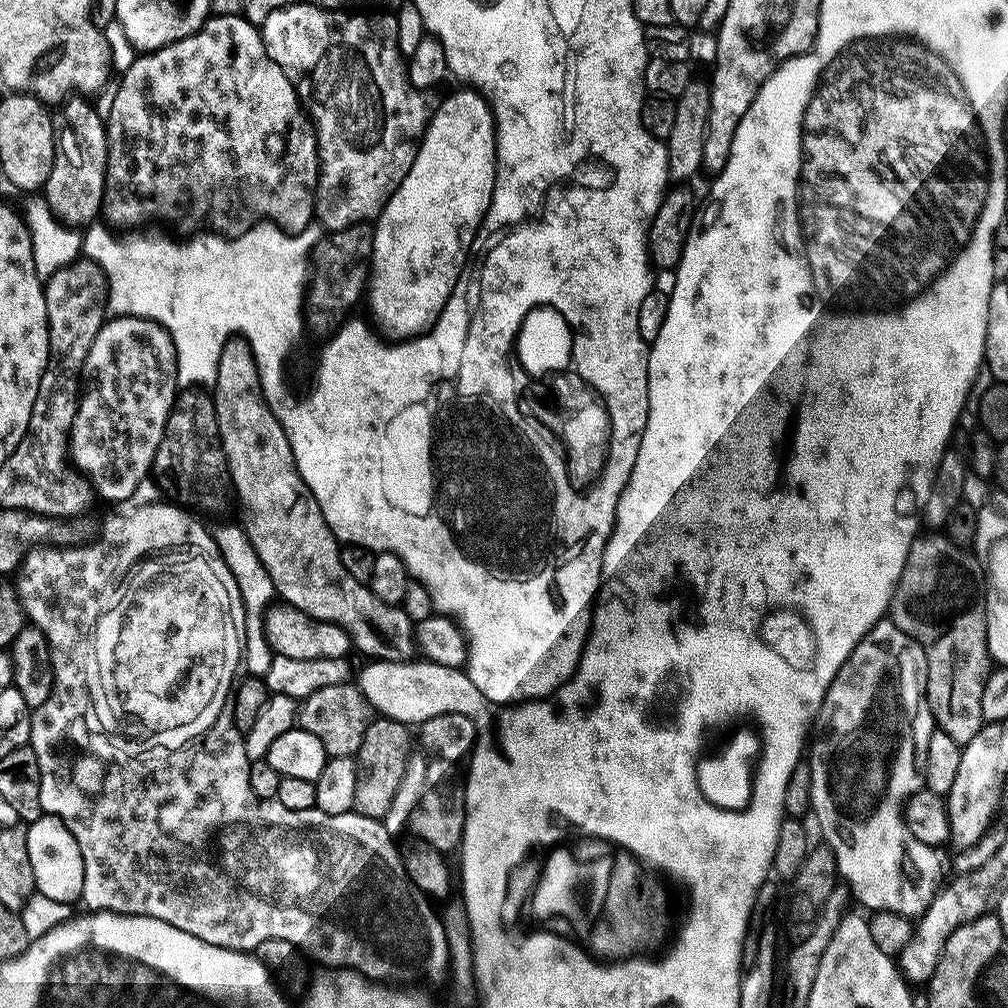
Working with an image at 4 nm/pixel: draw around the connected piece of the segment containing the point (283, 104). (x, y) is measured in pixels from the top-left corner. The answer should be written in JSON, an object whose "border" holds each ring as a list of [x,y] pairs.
{"border":[[[209,15],[200,31],[193,36],[182,38],[173,44],[167,44],[156,52],[145,52],[137,55],[129,68],[123,69],[120,85],[112,96],[112,105],[106,111],[106,127],[108,130],[108,165],[106,166],[106,182],[104,183],[104,207],[102,216],[113,229],[140,230],[143,224],[151,220],[161,220],[164,224],[192,224],[200,228],[205,224],[208,230],[235,238],[244,232],[250,232],[257,224],[267,222],[276,225],[284,232],[298,234],[306,230],[306,226],[314,220],[314,193],[316,180],[320,176],[320,154],[316,151],[316,129],[308,119],[300,98],[297,96],[290,78],[270,58],[264,45],[261,29],[244,19],[243,15],[216,16]]]}

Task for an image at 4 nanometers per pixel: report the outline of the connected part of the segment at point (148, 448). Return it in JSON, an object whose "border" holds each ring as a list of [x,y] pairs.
{"border":[[[120,314],[105,319],[86,354],[80,406],[70,433],[71,459],[81,464],[79,467],[99,495],[101,492],[108,500],[128,500],[139,490],[140,483],[149,479],[158,446],[168,426],[168,418],[173,415],[178,400],[176,388],[178,353],[169,329],[154,320],[143,320],[138,314]]]}

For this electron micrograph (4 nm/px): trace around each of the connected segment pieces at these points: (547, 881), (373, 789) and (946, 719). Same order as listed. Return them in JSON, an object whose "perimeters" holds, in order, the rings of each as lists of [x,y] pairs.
{"perimeters":[[[[564,846],[555,847],[558,848],[556,850],[551,849],[549,854],[545,857],[537,883],[530,896],[530,910],[532,906],[532,912],[538,920],[562,918],[563,920],[556,920],[553,924],[550,924],[554,932],[561,935],[570,936],[580,934],[580,936],[582,936],[588,932],[591,923],[596,920],[601,910],[606,896],[606,888],[608,888],[608,882],[610,882],[610,872],[612,870],[614,856],[602,854],[594,858],[580,861],[568,849],[560,847]]],[[[387,718],[373,719],[372,724],[366,730],[366,738],[362,738],[362,746],[354,757],[356,762],[356,781],[354,782],[354,806],[352,811],[357,812],[359,816],[383,821],[384,815],[390,810],[390,802],[393,801],[398,784],[402,780],[402,774],[405,773],[410,753],[408,732],[410,732],[409,725]]],[[[928,534],[932,536],[921,535],[910,546],[908,557],[906,558],[906,566],[902,570],[902,574],[898,578],[898,586],[892,595],[890,605],[890,619],[892,623],[898,626],[898,630],[902,630],[906,635],[913,636],[922,646],[922,650],[926,654],[926,662],[928,663],[928,681],[926,682],[926,692],[928,694],[928,705],[932,711],[932,719],[935,727],[945,732],[958,745],[965,745],[970,742],[970,738],[974,738],[974,734],[978,734],[978,730],[983,728],[986,721],[982,714],[982,692],[988,681],[988,677],[994,668],[994,661],[988,655],[988,638],[986,636],[986,602],[984,594],[986,591],[986,581],[984,579],[984,569],[980,567],[979,560],[967,548],[960,548],[948,539],[944,534]]]]}

